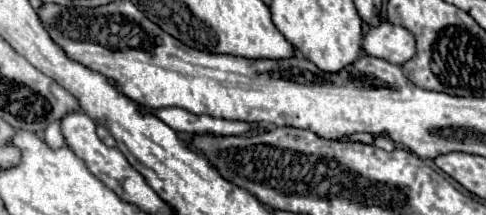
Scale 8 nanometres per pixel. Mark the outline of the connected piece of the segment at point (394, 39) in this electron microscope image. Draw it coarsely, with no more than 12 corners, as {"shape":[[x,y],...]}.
{"shape":[[382,21],[362,49],[402,65],[416,53],[414,35]]}

